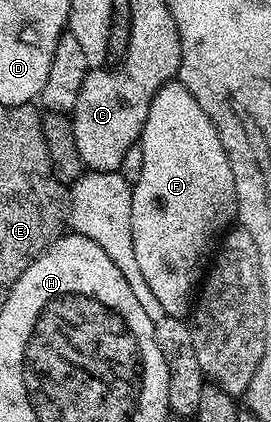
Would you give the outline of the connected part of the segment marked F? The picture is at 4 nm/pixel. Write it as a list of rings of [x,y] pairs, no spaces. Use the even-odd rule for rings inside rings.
[[[178,80],[167,82],[159,89],[157,96],[153,96],[153,104],[149,104],[149,116],[145,120],[141,145],[141,176],[133,184],[132,192],[133,265],[139,269],[148,292],[163,309],[162,313],[167,316],[183,316],[192,305],[193,295],[201,282],[205,259],[213,243],[217,236],[222,235],[236,221],[233,168],[229,168],[229,156],[221,144],[221,136],[213,120],[205,116],[201,104],[193,100],[193,92],[189,92],[189,88],[185,88]]]

